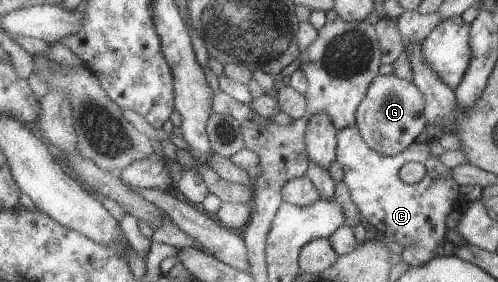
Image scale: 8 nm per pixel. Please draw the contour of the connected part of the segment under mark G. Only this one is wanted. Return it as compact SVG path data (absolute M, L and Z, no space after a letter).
M378 75L368 85L366 94L355 110L355 127L362 142L375 153L394 156L411 145L425 129L426 119L422 117L424 99L411 81L404 81L396 75Z

